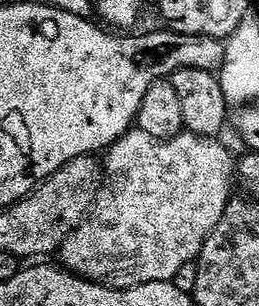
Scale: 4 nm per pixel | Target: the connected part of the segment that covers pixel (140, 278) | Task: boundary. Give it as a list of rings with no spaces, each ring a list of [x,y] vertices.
[[[136,128],[129,131],[129,133],[124,134],[119,141],[116,142],[115,145],[110,146],[107,153],[104,155],[103,158],[103,174],[104,174],[104,181],[101,184],[101,193],[97,195],[97,201],[93,203],[93,209],[90,210],[89,214],[85,218],[84,222],[81,223],[80,226],[77,227],[77,230],[68,240],[65,241],[64,244],[61,245],[59,251],[59,258],[62,258],[64,269],[74,273],[77,275],[78,278],[84,278],[87,282],[100,282],[102,286],[112,286],[114,290],[130,290],[131,288],[135,288],[136,286],[142,286],[143,284],[155,284],[156,282],[170,282],[174,281],[174,278],[177,273],[180,272],[181,269],[184,268],[185,265],[196,263],[198,254],[201,253],[201,246],[203,243],[208,240],[213,234],[213,229],[217,227],[219,223],[223,220],[223,216],[225,215],[225,209],[227,208],[227,204],[231,201],[231,193],[229,194],[229,189],[232,188],[233,182],[235,186],[235,158],[233,162],[233,158],[229,155],[229,150],[225,146],[220,146],[217,143],[217,140],[214,140],[212,137],[209,136],[202,136],[200,134],[195,134],[192,132],[182,132],[177,135],[176,138],[170,138],[168,140],[158,140],[152,138],[151,136],[147,136],[143,131],[138,130]]]

